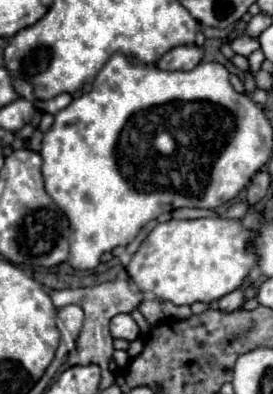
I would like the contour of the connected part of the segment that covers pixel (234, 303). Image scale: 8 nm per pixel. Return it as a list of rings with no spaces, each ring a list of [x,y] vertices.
[[[236,289],[236,291],[228,293],[228,295],[224,295],[222,299],[218,299],[218,305],[220,305],[220,311],[226,311],[228,313],[228,311],[240,309],[242,301],[244,301],[244,293],[240,289]]]

